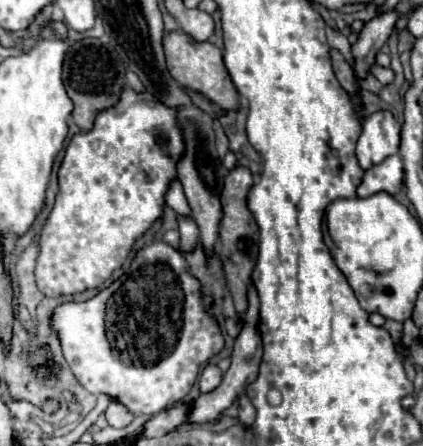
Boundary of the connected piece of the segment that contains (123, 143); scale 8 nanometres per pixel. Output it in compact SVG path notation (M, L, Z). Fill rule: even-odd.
M126 88L122 92L122 98L120 98L120 102L114 108L108 108L108 110L104 110L104 112L100 112L96 116L94 128L90 132L76 134L70 140L70 144L66 148L66 156L64 156L62 166L58 170L60 190L56 194L54 208L50 212L44 228L42 228L42 234L40 234L40 244L38 244L40 246L40 252L38 252L38 258L36 258L36 284L38 284L40 292L46 294L46 296L72 296L72 294L86 292L86 290L96 290L98 286L102 286L112 276L112 272L124 264L126 256L130 254L130 250L134 246L134 240L138 240L152 226L152 222L162 216L164 192L168 188L168 182L172 178L176 178L176 162L182 156L182 152L184 152L184 144L182 144L182 134L180 134L178 124L176 124L176 112L174 112L174 108L162 106L160 102L154 100L152 94L136 94L130 88Z

